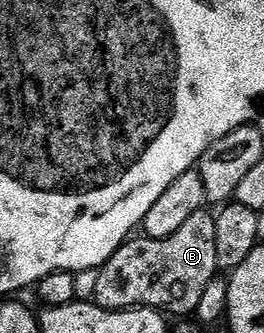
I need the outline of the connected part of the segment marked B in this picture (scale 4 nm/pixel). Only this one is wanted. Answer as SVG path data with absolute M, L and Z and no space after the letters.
M204 208L193 212L177 232L168 238L135 236L110 260L100 266L95 278L95 305L106 310L146 308L164 315L194 315L205 288L220 273L217 264L217 224L215 214Z

